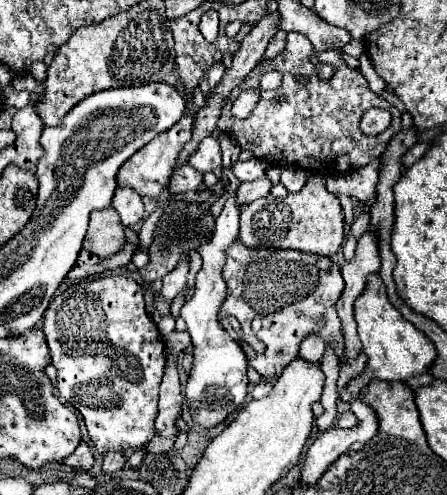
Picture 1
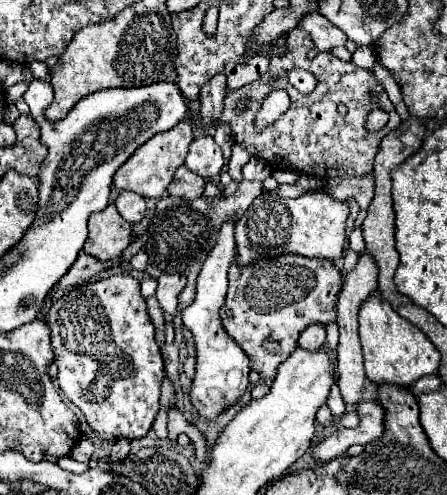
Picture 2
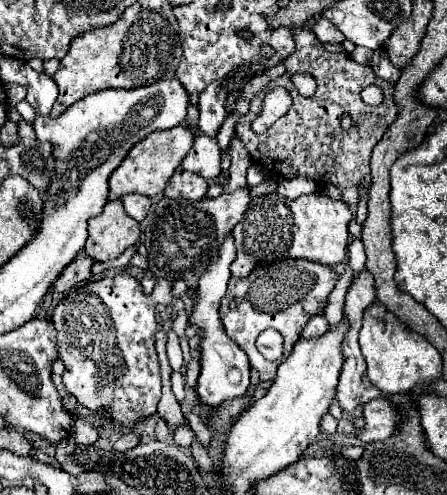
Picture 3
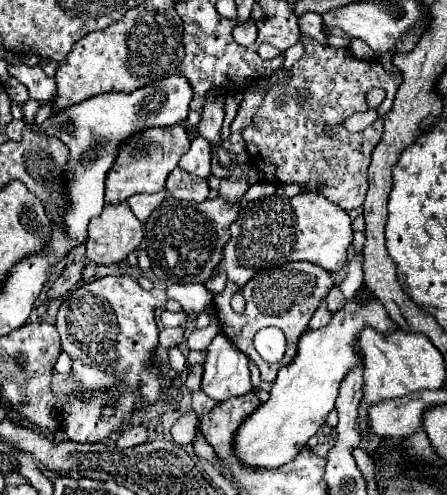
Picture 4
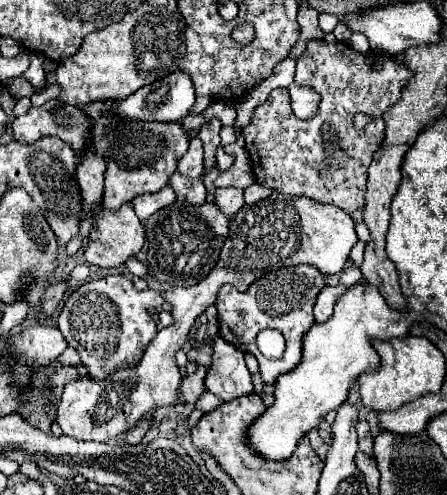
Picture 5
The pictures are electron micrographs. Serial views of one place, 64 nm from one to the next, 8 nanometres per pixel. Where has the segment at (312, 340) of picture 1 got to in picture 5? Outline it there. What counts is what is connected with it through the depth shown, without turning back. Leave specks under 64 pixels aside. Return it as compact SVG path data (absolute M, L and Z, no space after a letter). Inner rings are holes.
M326 284L326 286L320 290L320 294L318 294L318 298L316 298L316 306L314 306L314 318L316 318L316 322L324 322L324 320L328 320L328 318L332 316L334 302L336 302L338 296L340 296L338 286Z

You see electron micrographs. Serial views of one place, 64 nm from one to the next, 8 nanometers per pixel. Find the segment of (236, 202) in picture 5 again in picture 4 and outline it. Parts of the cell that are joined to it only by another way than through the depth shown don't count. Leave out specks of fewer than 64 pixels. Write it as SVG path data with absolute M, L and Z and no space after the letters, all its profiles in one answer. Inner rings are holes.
M224 180L224 182L220 184L220 188L218 188L220 198L224 196L230 204L236 204L238 200L242 200L242 198L244 198L244 194L246 194L246 190L248 190L248 184L246 184L244 180L238 180L238 182Z

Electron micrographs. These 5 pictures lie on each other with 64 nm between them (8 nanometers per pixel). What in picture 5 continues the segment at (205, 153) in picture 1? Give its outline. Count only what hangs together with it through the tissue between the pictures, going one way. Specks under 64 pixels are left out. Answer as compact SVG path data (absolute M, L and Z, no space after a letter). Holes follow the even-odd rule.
M200 138L190 140L188 152L180 158L178 162L178 172L188 178L200 178L204 174L204 152L202 152L202 142Z

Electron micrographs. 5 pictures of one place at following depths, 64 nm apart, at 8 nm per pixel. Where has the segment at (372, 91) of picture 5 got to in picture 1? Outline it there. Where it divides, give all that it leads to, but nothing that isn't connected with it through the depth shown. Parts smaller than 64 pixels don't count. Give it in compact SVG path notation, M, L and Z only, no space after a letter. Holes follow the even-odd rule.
M288 32L286 48L284 48L276 58L258 64L258 66L250 72L250 76L246 78L246 84L242 84L242 86L238 86L238 88L234 88L234 90L230 92L230 96L228 96L228 100L226 100L224 108L222 108L222 114L220 114L220 120L218 120L218 128L220 128L222 132L228 132L228 134L232 136L232 140L238 142L240 148L250 150L256 158L262 158L262 160L266 160L266 162L272 164L272 166L280 166L280 168L292 168L292 166L296 166L296 168L302 168L302 170L312 172L312 174L334 176L334 174L348 174L348 172L360 170L360 168L364 168L366 164L370 164L374 158L378 158L378 156L384 152L388 140L400 130L400 112L398 112L398 108L394 108L388 100L384 100L382 96L374 94L374 92L368 88L368 80L364 78L364 74L362 74L360 70L352 70L352 68L342 60L340 52L328 50L328 52L316 54L316 50L312 48L310 40L308 40L304 34L300 34L300 32ZM310 56L316 56L320 62L334 66L334 74L332 74L330 80L322 80L322 78L318 76L318 68L310 62ZM270 70L282 72L282 76L284 76L284 78L282 78L282 84L280 84L276 90L260 90L260 100L258 100L256 108L252 110L252 114L250 114L248 118L244 118L244 120L234 118L234 116L230 114L230 106L232 106L232 102L236 100L236 96L238 96L240 92L244 92L244 90L248 90L248 88L258 88L258 86L260 86L260 80L258 80L258 78L260 78L264 72L270 72ZM294 74L304 74L304 76L310 78L310 82L308 82L306 86L300 86L300 84L294 80ZM372 106L384 108L384 110L388 110L388 112L392 114L390 126L388 126L382 134L378 134L378 136L366 136L366 134L362 134L362 130L360 130L360 120L362 120L364 112L366 112L368 108L372 108Z

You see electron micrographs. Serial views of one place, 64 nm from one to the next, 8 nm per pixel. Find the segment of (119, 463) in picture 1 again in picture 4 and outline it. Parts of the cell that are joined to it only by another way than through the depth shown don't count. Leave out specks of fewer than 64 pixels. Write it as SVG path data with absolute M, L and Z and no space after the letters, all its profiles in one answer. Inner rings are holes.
M132 426L132 428L128 428L126 432L120 434L120 438L118 438L116 444L118 444L120 448L126 448L126 446L142 444L142 442L146 442L146 438L148 438L146 426Z

